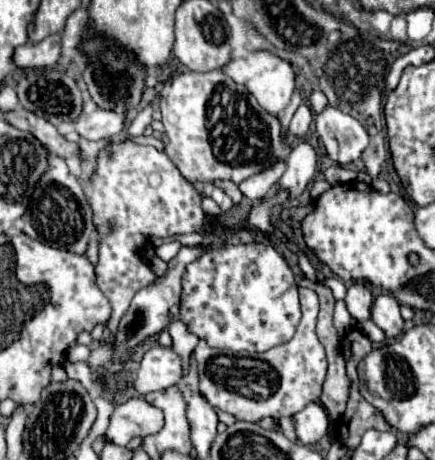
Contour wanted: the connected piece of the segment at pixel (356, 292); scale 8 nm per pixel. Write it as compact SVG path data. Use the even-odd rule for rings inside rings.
M353 283L347 289L347 311L351 313L351 317L359 323L369 321L371 319L371 305L373 305L373 295L371 291L363 285L363 283Z

